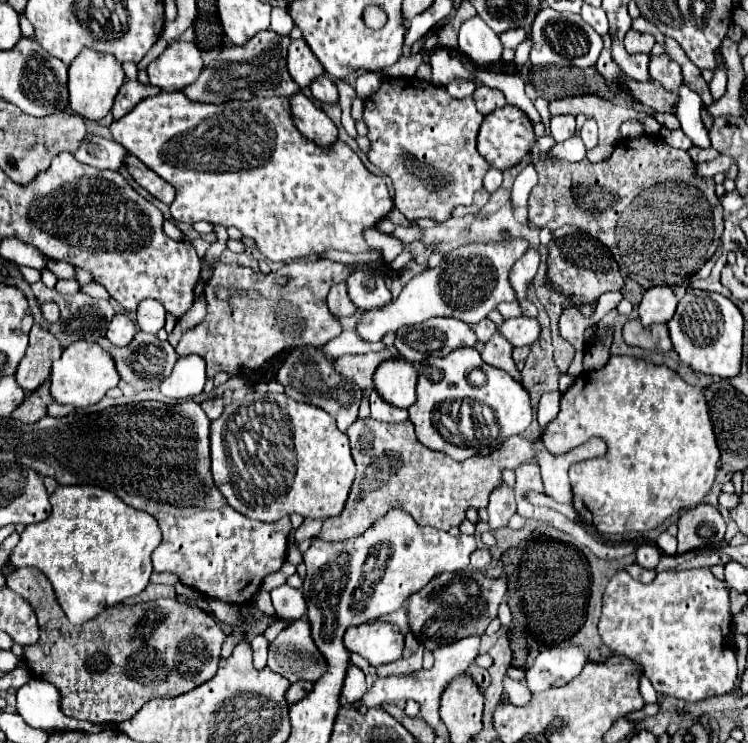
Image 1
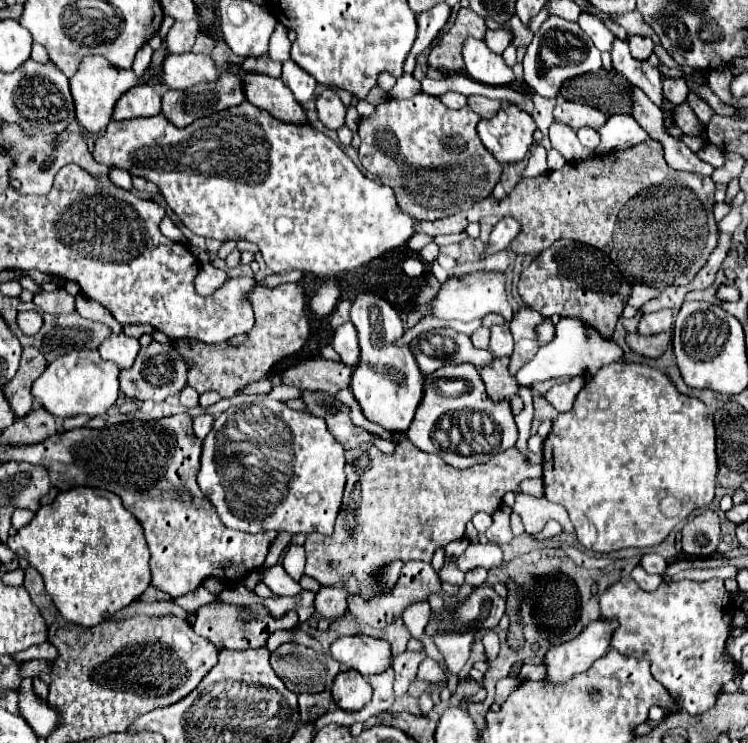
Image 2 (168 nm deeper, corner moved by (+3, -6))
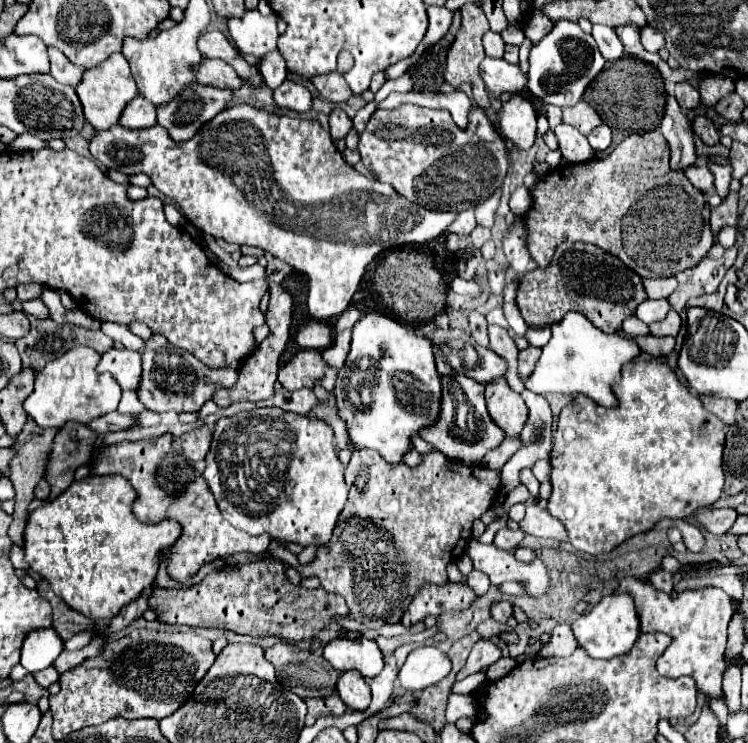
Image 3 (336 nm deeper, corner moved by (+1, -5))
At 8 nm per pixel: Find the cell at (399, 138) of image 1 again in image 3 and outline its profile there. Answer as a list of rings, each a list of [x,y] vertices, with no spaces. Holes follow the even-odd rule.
[[[401,104],[395,110],[375,110],[359,138],[359,152],[365,168],[373,172],[379,182],[391,184],[413,204],[443,212],[463,212],[485,202],[497,188],[501,188],[509,170],[505,142],[477,106],[469,110],[467,128],[459,128],[447,110],[431,110],[415,104]]]

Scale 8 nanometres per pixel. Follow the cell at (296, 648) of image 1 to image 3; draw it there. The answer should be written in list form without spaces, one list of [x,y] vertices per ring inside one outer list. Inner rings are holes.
[[[277,642],[275,646],[265,650],[265,658],[275,666],[277,680],[291,692],[301,698],[325,698],[335,692],[335,684],[339,678],[339,670],[335,670],[323,656],[315,656],[309,650],[301,650],[291,642]]]

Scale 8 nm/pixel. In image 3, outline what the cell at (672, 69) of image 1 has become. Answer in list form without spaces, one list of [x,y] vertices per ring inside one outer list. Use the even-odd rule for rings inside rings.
[[[689,82],[675,84],[675,98],[681,108],[697,108],[699,106],[699,92]]]

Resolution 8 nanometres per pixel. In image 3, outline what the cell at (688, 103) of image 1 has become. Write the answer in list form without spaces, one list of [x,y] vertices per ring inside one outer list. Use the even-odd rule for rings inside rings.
[[[709,162],[709,170],[713,172],[715,176],[715,188],[717,188],[717,194],[721,198],[725,198],[729,194],[729,182],[731,182],[731,164],[715,164],[715,162]]]

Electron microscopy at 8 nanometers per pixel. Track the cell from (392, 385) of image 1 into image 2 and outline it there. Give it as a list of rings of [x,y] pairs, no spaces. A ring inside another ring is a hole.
[[[359,293],[357,299],[353,301],[353,307],[351,307],[351,323],[355,325],[357,329],[357,335],[359,335],[359,363],[355,363],[355,373],[351,373],[351,393],[355,397],[355,401],[359,403],[363,415],[383,427],[385,431],[389,433],[403,433],[409,429],[411,421],[413,421],[413,415],[415,415],[415,409],[417,405],[421,403],[423,399],[423,383],[425,383],[425,375],[419,371],[419,365],[409,349],[409,345],[401,345],[401,347],[395,347],[395,341],[399,341],[405,333],[403,329],[403,323],[401,323],[401,317],[399,313],[381,297],[373,295],[373,293]]]

